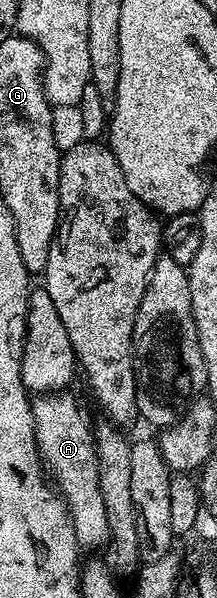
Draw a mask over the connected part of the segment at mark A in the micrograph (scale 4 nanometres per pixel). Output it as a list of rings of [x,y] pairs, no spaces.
[[[40,393],[32,399],[34,433],[40,457],[55,490],[68,505],[72,524],[76,526],[76,542],[81,548],[100,547],[109,542],[106,505],[102,505],[102,489],[98,489],[98,457],[93,428],[88,427],[72,393]]]

